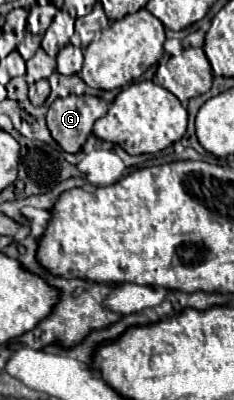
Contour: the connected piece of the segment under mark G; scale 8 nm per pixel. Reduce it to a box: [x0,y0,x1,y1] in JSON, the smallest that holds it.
[47,96,107,154]

